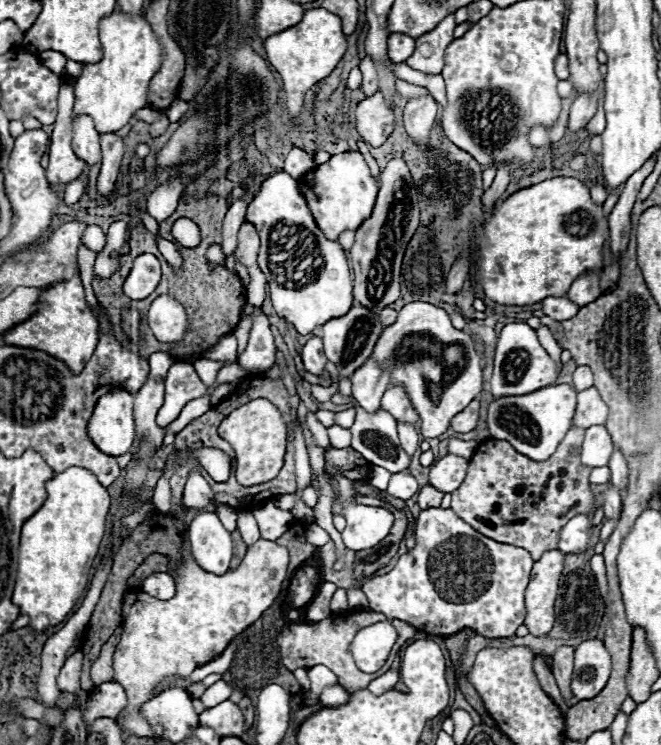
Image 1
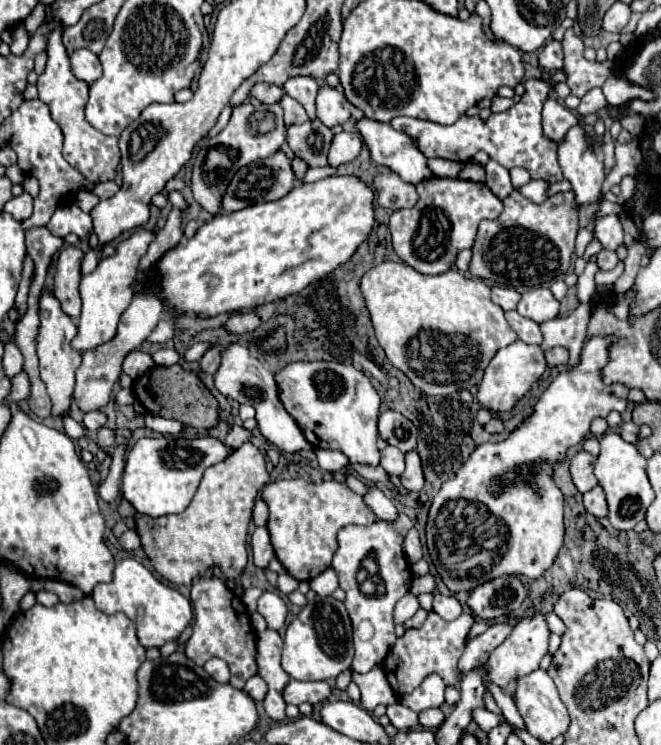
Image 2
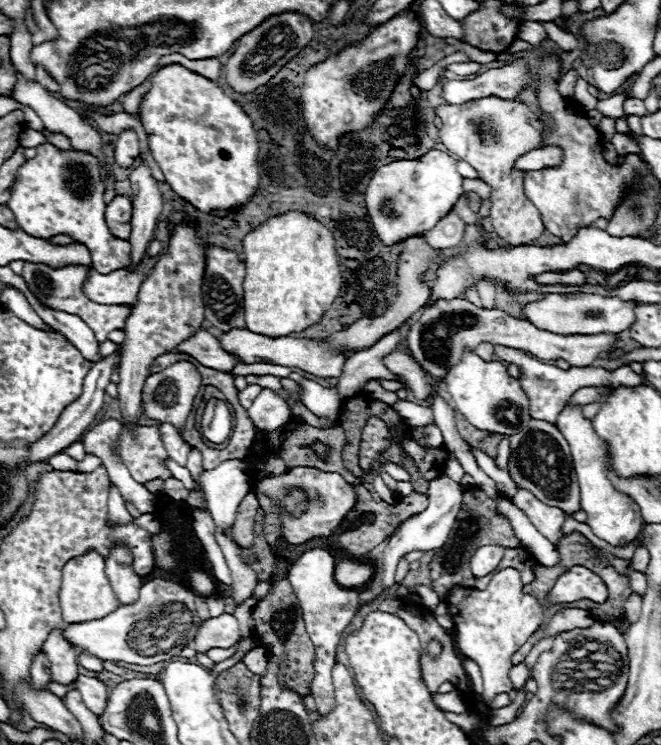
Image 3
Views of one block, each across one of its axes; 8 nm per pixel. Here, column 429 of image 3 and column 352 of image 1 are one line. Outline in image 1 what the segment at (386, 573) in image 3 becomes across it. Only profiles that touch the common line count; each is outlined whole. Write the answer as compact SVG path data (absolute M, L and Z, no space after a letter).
M338 478L338 498L344 500L344 518L348 522L342 532L342 540L348 550L360 552L372 548L390 534L394 514L388 508L354 504L356 496L358 492L352 488L352 480Z

